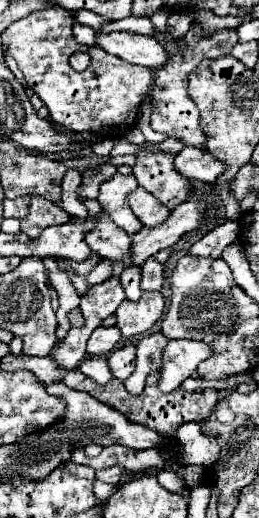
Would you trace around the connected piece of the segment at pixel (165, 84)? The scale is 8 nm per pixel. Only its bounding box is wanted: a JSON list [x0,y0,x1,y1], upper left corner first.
[150,21,238,147]

